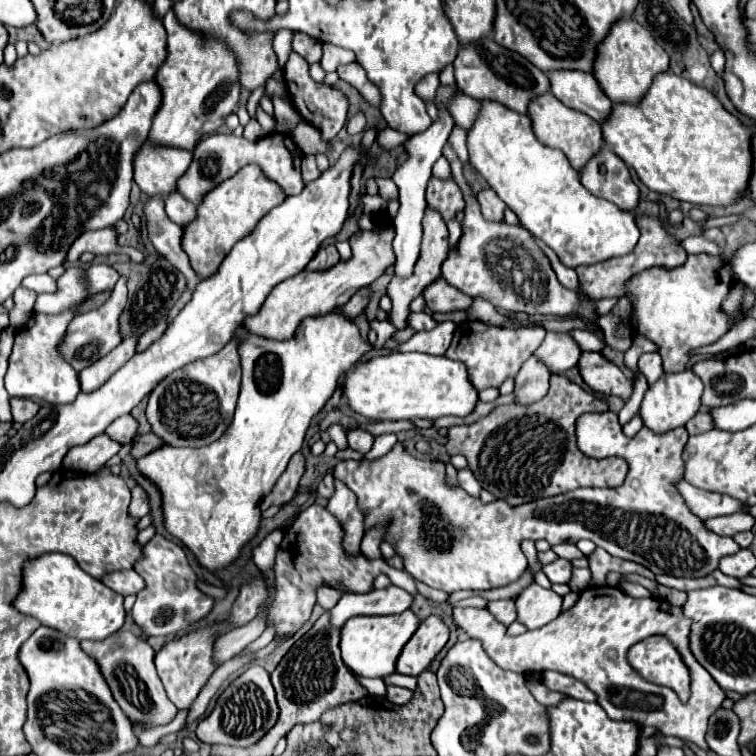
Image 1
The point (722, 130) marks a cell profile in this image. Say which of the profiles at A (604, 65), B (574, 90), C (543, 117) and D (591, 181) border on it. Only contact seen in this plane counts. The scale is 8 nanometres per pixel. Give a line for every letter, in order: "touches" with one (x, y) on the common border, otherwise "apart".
A: touches (644, 94)
B: touches (609, 115)
C: touches (602, 135)
D: touches (617, 155)

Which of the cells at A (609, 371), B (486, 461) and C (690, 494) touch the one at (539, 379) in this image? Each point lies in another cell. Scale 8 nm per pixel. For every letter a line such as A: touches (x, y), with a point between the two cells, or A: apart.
A: apart
B: touches (539, 399)
C: apart

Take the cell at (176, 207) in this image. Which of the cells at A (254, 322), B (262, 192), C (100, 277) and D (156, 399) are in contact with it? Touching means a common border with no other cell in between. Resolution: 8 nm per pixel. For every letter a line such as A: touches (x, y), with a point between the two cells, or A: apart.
A: apart
B: touches (193, 219)
C: apart
D: apart

